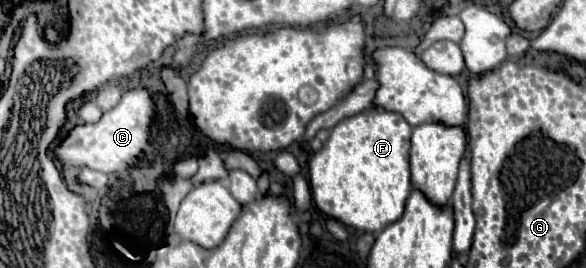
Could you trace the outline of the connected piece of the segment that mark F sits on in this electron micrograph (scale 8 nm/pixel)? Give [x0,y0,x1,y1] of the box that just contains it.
[309,110,411,232]

